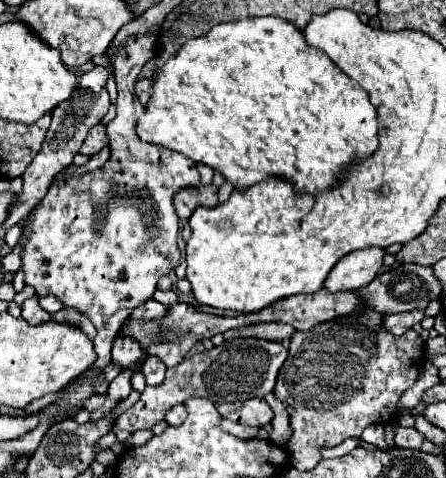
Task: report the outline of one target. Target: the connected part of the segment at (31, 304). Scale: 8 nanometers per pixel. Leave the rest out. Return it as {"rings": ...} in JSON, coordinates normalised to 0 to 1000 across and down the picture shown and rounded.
{"rings":[[[83,619],[56,628],[47,644],[52,644],[52,665],[56,665],[61,674],[70,674],[70,678],[96,678],[96,674],[110,674],[110,669],[114,669],[114,665],[110,665],[110,653],[101,653],[101,649],[87,640]]]}

